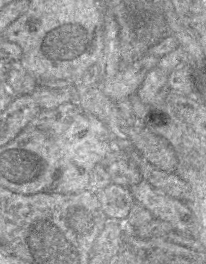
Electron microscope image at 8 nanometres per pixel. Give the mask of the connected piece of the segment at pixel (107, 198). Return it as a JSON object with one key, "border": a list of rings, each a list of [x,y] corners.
{"border":[[[110,184],[96,193],[96,198],[108,219],[126,220],[134,204],[130,188]]]}

